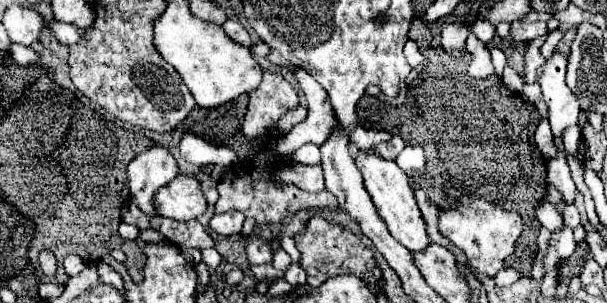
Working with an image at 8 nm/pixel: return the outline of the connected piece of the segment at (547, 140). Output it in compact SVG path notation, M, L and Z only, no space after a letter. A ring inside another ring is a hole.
M541 119L539 127L535 129L535 143L539 147L539 151L545 155L545 159L553 159L553 155L557 153L553 135L551 135L551 125L547 123L547 119Z

